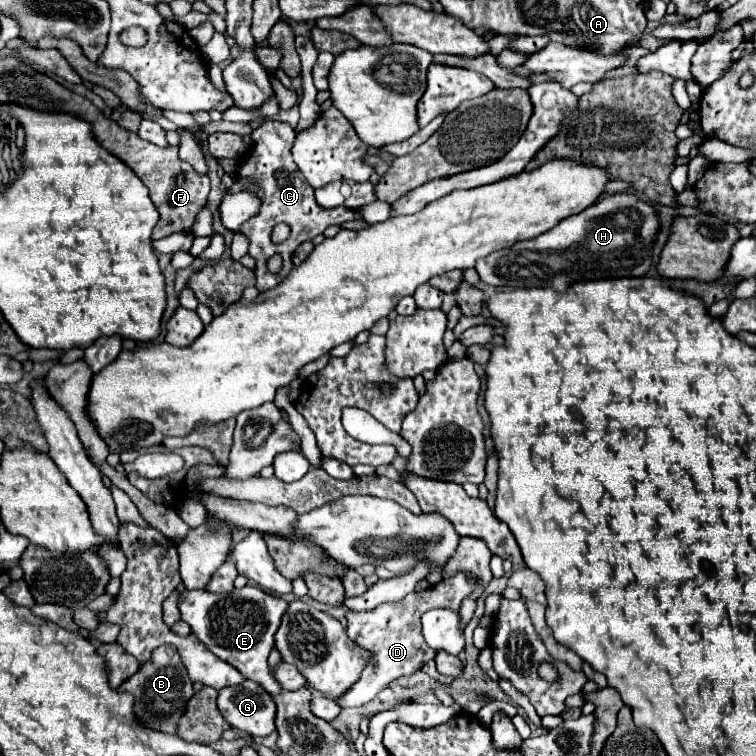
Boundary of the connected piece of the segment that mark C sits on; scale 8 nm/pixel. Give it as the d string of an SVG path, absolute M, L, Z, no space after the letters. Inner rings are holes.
M266 121L262 123L262 127L254 129L252 135L252 145L248 147L246 155L240 159L238 163L238 171L236 175L240 179L256 179L256 195L262 201L260 209L254 217L250 217L246 223L242 223L240 233L244 233L250 241L248 253L258 261L256 265L256 287L264 293L272 287L276 287L278 283L284 281L284 277L292 271L292 253L296 251L296 247L304 241L314 239L316 235L320 235L326 225L342 225L344 221L350 219L360 219L360 215L352 209L346 207L336 207L336 209L324 209L316 203L314 199L314 189L302 179L302 173L296 169L294 161L292 161L292 153L290 147L294 143L294 129L288 123L280 123L280 121ZM278 223L286 223L290 227L290 235L284 243L274 245L270 235L274 225ZM272 255L280 255L282 257L282 269L278 273L270 273L268 271L268 259Z

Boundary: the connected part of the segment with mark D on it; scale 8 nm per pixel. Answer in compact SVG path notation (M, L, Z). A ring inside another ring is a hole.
M460 571L460 573L456 573L456 575L448 577L448 579L442 579L442 581L434 583L434 585L430 585L428 589L424 589L424 591L420 591L420 593L408 593L408 595L406 595L404 599L400 599L400 601L382 603L382 605L378 605L374 611L368 611L368 613L354 613L354 611L348 611L348 631L346 631L346 633L348 633L348 637L350 637L354 643L362 645L362 649L366 649L366 651L370 653L370 657L368 657L366 669L362 671L362 677L354 683L354 687L352 687L348 693L344 693L344 695L338 699L338 705L340 705L340 707L360 707L360 705L366 705L366 703L368 703L370 699L374 699L390 681L394 681L394 679L398 679L398 677L404 677L404 675L412 675L414 671L422 669L428 661L432 661L434 655L436 655L436 651L434 651L432 647L428 647L428 643L422 639L422 625L420 625L422 613L426 613L428 609L440 607L440 605L458 605L458 609L460 609L462 599L464 599L466 595L470 595L470 593L474 591L474 587L476 587L476 581L470 583L470 581L466 579L466 575Z

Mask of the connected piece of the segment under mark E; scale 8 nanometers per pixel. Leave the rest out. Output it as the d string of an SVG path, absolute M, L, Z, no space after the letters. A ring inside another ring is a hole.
M242 587L230 591L230 595L214 595L210 591L184 591L178 599L178 609L182 613L182 621L190 625L192 635L196 635L208 651L212 651L218 659L236 667L246 679L260 683L272 697L280 693L280 685L270 675L268 655L274 647L274 635L280 627L282 615L286 613L286 601L274 597L258 587Z

